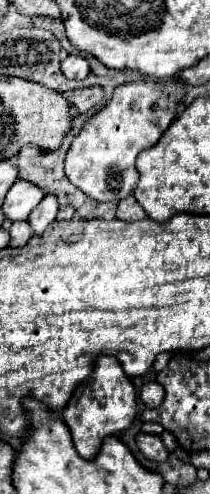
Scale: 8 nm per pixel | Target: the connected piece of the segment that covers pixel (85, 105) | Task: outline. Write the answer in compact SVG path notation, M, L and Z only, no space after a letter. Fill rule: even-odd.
M85 87L85 89L75 89L69 95L69 101L73 107L77 107L79 113L87 113L95 105L99 105L103 101L103 97L105 97L105 93L101 87Z

